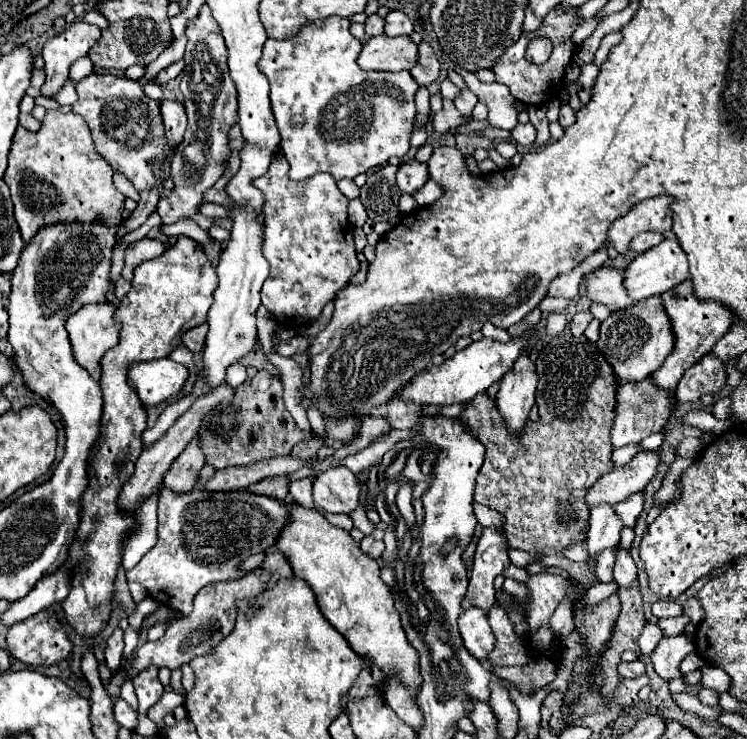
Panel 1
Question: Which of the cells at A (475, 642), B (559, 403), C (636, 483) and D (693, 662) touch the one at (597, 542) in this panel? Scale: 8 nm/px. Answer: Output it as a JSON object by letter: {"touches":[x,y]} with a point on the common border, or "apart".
{"A":"apart","B":{"touches":[587,526]},"C":{"touches":[602,504]},"D":"apart"}

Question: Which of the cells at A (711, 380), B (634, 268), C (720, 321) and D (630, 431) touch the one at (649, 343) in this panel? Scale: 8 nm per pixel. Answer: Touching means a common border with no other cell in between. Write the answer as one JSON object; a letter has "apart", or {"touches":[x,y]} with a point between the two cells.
{"A":"apart","B":{"touches":[647,297]},"C":{"touches":[670,331]},"D":{"touches":[634,381]}}

